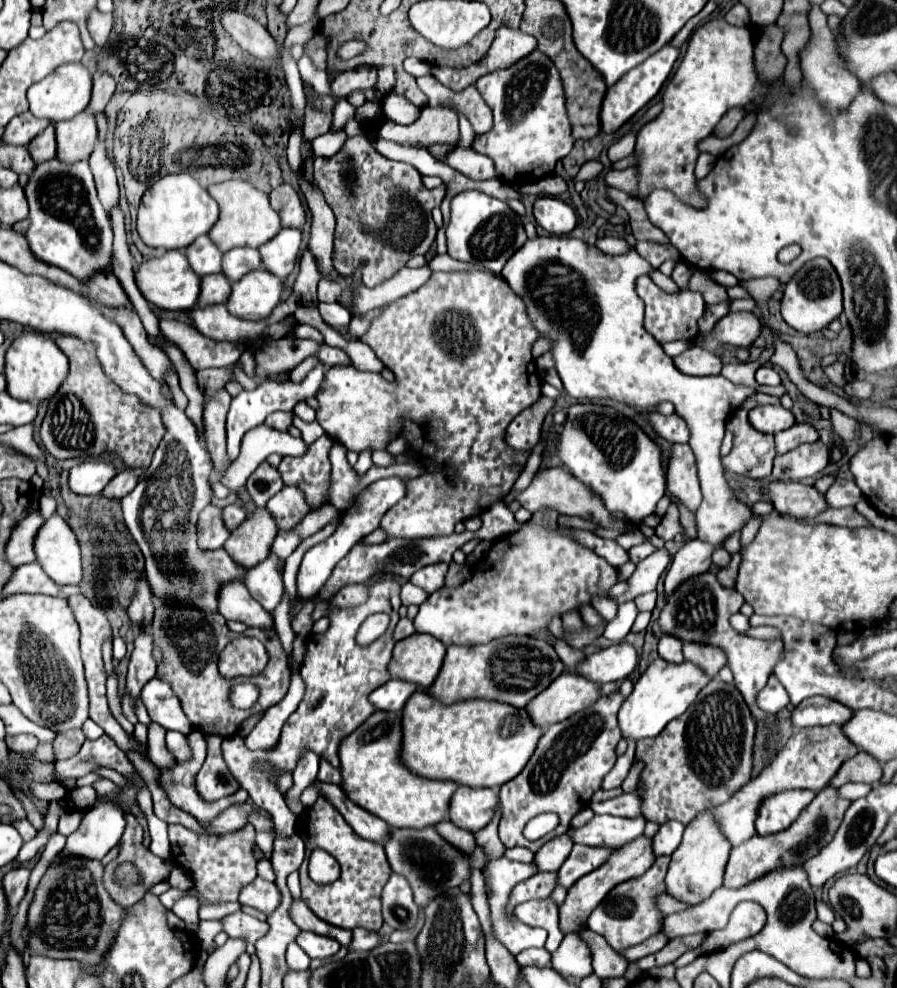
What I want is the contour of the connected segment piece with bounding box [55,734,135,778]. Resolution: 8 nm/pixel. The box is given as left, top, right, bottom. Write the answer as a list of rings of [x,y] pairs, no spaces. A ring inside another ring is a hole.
[[[103,734],[97,740],[85,740],[81,750],[77,752],[77,756],[67,758],[67,760],[59,760],[55,764],[57,774],[67,776],[67,778],[85,776],[95,766],[113,768],[113,770],[121,772],[123,776],[131,776],[135,772],[133,764],[127,760],[125,752],[121,752],[121,748],[107,734]]]

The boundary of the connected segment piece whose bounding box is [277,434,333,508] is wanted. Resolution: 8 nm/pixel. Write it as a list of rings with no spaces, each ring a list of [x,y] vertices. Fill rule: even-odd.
[[[323,434],[319,440],[307,446],[307,452],[303,456],[285,456],[281,460],[281,466],[277,466],[285,484],[295,484],[305,492],[311,508],[319,508],[327,500],[331,446],[331,436]]]

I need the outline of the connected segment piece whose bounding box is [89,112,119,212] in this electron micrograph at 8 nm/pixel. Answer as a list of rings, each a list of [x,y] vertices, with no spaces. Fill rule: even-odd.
[[[95,112],[97,118],[97,128],[99,128],[99,140],[95,150],[89,156],[91,172],[95,176],[95,186],[101,204],[109,212],[117,202],[119,202],[119,186],[117,186],[117,176],[115,176],[115,166],[107,156],[107,146],[105,146],[105,134],[107,134],[107,114],[105,112]]]

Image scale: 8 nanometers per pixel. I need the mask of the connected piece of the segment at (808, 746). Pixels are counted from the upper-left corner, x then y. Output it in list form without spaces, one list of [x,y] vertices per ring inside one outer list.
[[[833,724],[827,728],[807,728],[805,732],[795,732],[789,742],[775,754],[773,762],[753,780],[749,780],[729,802],[717,808],[719,824],[723,832],[729,836],[733,846],[755,836],[755,822],[759,816],[759,808],[767,796],[785,792],[785,790],[823,790],[831,778],[839,772],[843,762],[857,754],[857,746],[843,734],[841,726]]]

